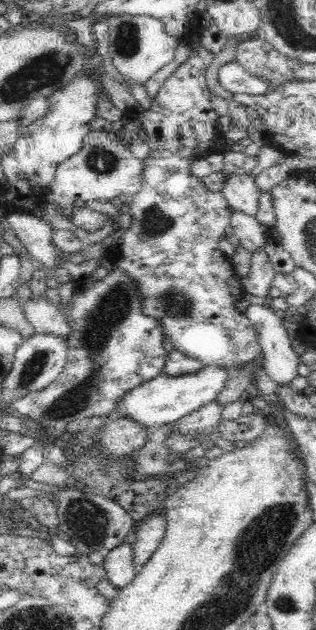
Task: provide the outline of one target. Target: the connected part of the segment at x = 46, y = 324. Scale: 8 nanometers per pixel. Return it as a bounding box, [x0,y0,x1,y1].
[23,296,71,340]

